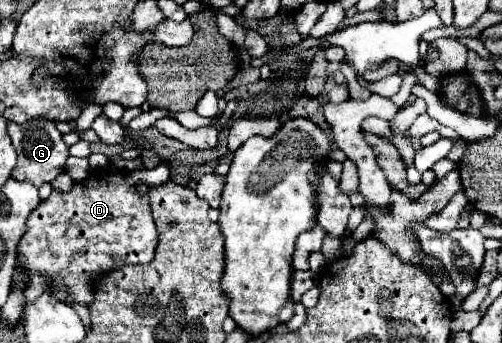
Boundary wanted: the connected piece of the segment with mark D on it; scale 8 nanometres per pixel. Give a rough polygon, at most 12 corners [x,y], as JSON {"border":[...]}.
{"border":[[93,170],[53,190],[17,248],[33,302],[83,306],[93,282],[151,262],[157,228],[135,184],[169,180]]}

